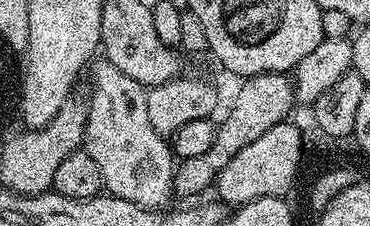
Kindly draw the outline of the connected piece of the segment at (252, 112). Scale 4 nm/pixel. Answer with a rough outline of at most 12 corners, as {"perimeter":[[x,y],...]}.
{"perimeter":[[240,81],[217,137],[175,168],[175,192],[197,196],[255,138],[286,123],[294,81]]}

